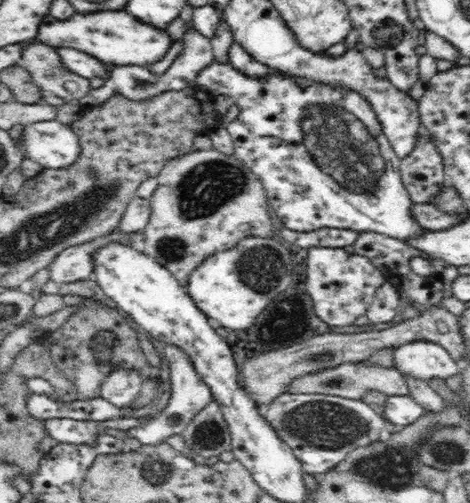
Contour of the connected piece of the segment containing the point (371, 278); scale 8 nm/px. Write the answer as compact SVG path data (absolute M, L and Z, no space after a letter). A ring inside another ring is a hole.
M313 247L308 248L306 259L306 291L314 301L314 311L324 323L329 326L344 327L352 325L361 315L367 315L368 308L380 289L387 281L386 276L380 269L374 267L368 257L358 254L347 253L343 248Z

